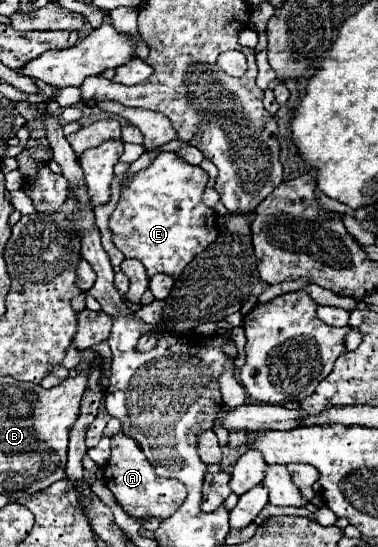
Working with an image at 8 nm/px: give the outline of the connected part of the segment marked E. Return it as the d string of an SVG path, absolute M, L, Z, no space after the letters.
M162 152L150 168L138 172L122 186L116 210L110 216L114 246L126 256L140 260L154 276L164 272L178 278L186 264L218 236L216 214L202 202L208 174L174 152Z

